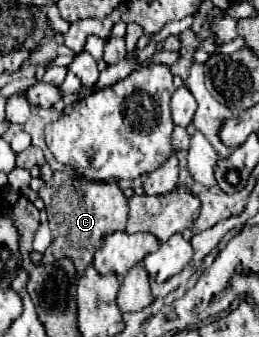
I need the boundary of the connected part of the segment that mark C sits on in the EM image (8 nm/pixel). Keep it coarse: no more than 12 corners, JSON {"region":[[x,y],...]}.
{"region":[[53,173],[39,197],[53,243],[45,261],[69,257],[77,277],[105,235],[125,231],[117,183]]}

